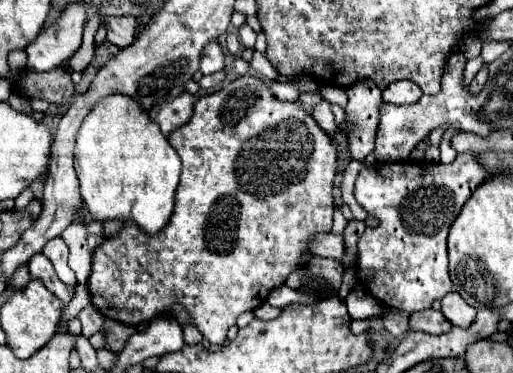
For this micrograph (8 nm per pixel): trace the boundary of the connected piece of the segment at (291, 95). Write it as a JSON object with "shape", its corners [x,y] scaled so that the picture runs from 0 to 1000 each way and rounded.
{"shape":[[[526,214],[526,231],[530,231],[530,247],[542,252],[546,268],[573,273],[573,268],[581,268],[581,257],[585,257],[585,231],[581,231],[581,225],[546,220],[546,214]]]}

